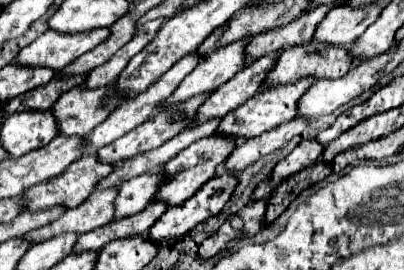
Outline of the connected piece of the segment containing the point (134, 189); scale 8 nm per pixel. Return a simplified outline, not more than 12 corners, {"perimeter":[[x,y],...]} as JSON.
{"perimeter":[[160,174],[124,182],[114,200],[114,220],[142,212],[156,194]]}

